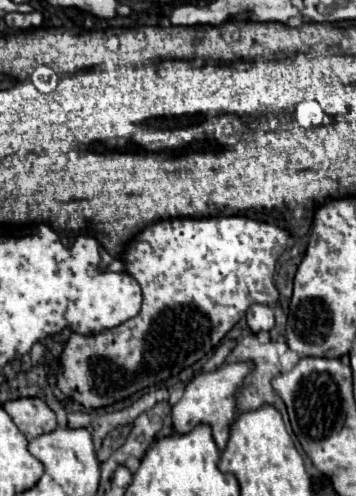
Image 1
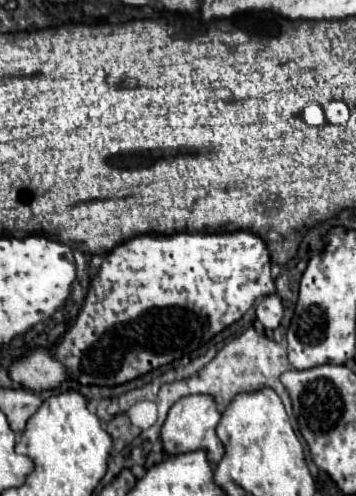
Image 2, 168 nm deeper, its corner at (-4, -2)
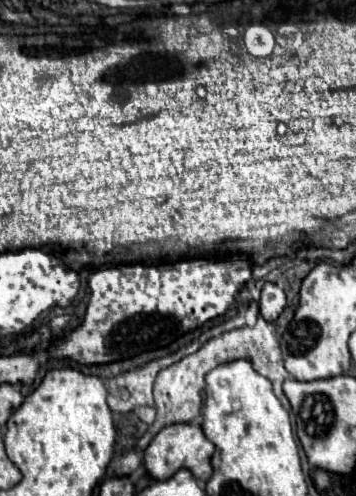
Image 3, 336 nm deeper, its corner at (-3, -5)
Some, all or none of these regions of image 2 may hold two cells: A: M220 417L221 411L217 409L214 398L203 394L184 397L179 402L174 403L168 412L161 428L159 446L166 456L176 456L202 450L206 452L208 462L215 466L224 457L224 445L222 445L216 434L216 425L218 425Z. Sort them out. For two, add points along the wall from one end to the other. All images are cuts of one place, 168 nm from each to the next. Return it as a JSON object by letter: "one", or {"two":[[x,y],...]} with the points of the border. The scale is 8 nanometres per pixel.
{"A":"one"}

